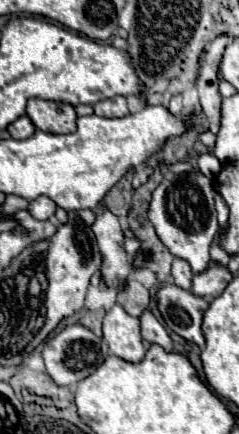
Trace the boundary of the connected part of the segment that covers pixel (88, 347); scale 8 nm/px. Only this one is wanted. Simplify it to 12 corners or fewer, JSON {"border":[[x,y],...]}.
{"border":[[79,324],[43,344],[47,372],[75,386],[107,356],[103,338]]}

